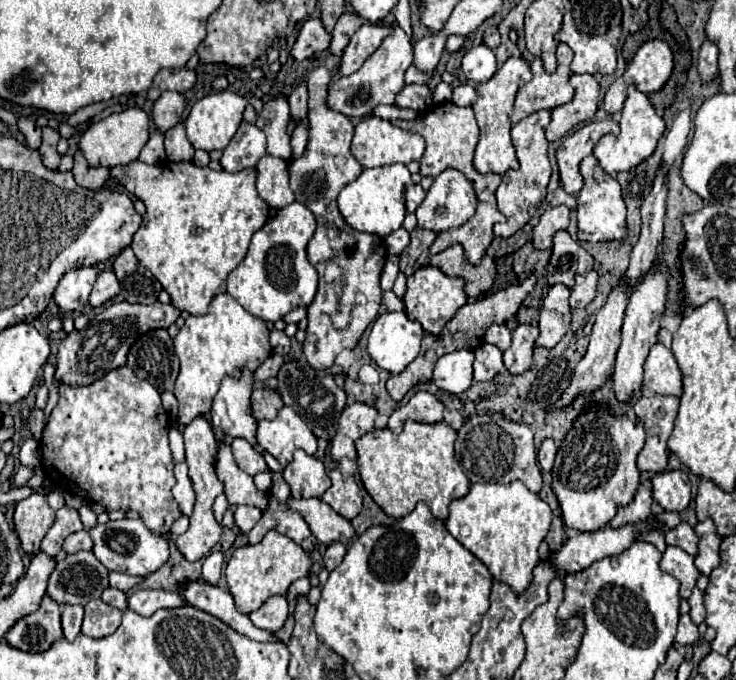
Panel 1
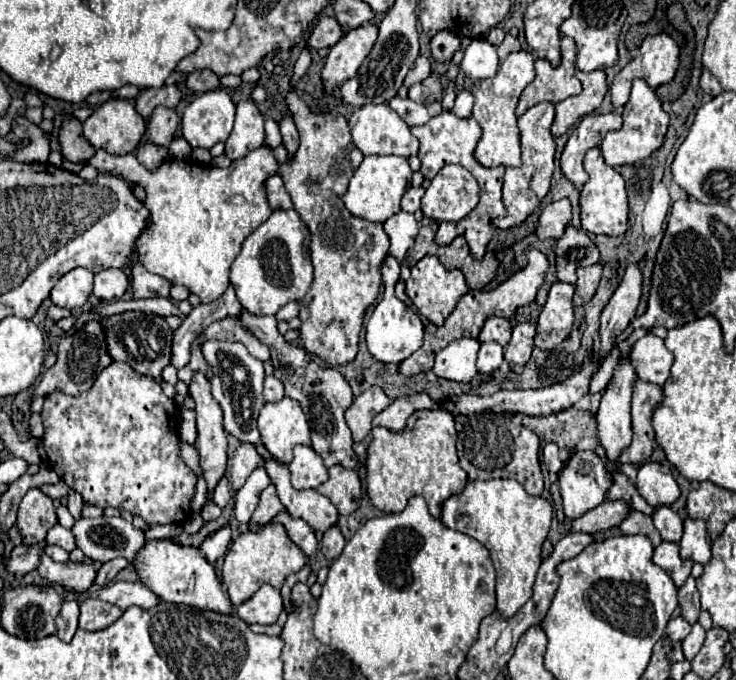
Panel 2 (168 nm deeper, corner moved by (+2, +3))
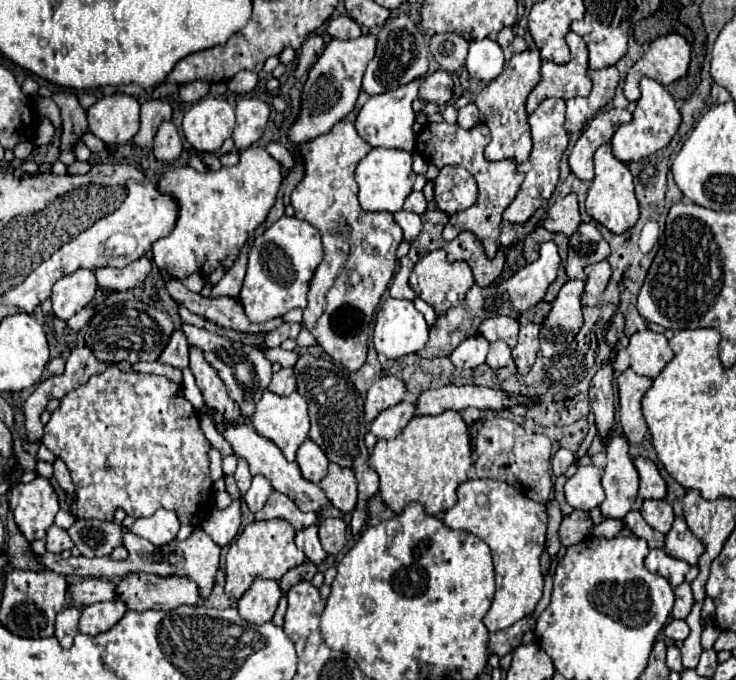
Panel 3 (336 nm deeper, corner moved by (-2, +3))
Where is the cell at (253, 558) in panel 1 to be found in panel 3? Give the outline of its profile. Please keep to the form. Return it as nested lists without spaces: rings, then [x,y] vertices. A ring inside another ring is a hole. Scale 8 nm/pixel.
[[[286,519],[248,523],[240,537],[230,545],[226,555],[226,593],[234,599],[240,599],[254,579],[260,577],[278,581],[288,569],[302,565],[306,561],[306,555],[294,545],[294,535],[296,531]]]

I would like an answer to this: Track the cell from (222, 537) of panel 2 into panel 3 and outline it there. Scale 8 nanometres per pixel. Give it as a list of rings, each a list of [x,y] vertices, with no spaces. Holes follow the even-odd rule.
[[[234,499],[230,503],[230,507],[226,509],[212,509],[210,515],[206,517],[206,521],[202,521],[202,529],[212,537],[212,541],[220,547],[228,545],[238,529],[240,529],[240,517],[242,517],[242,511],[240,511],[240,505],[242,501],[240,499]]]

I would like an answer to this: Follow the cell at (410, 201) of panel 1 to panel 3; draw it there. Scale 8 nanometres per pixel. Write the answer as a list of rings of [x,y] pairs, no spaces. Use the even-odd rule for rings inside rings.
[[[412,191],[404,203],[404,209],[406,211],[412,211],[412,213],[418,213],[422,215],[426,211],[426,199],[424,199],[424,193],[422,191]]]

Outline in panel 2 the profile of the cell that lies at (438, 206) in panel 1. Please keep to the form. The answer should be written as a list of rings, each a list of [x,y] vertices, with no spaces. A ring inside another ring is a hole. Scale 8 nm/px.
[[[446,165],[430,181],[422,197],[422,213],[428,219],[458,223],[478,205],[480,187],[462,165]]]

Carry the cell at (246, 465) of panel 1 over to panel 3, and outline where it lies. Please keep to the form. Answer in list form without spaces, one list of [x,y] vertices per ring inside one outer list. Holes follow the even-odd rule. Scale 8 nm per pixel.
[[[238,459],[238,469],[236,469],[236,473],[234,473],[234,479],[236,479],[236,483],[238,483],[240,493],[244,495],[244,493],[248,491],[248,487],[250,487],[250,481],[252,481],[252,475],[250,475],[250,471],[248,471],[248,463],[246,463],[244,459]]]

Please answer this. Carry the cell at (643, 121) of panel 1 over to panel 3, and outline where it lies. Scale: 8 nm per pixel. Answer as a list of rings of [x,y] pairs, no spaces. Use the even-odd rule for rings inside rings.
[[[644,77],[640,81],[640,91],[642,91],[642,97],[636,103],[634,119],[630,123],[626,123],[626,125],[620,125],[618,131],[612,137],[614,157],[618,157],[624,163],[644,159],[644,157],[656,153],[658,149],[664,149],[670,143],[670,139],[676,135],[676,131],[678,131],[678,127],[682,123],[682,117],[680,117],[680,113],[676,109],[676,103],[674,103],[672,95],[664,89],[664,85],[660,85],[654,79]]]

